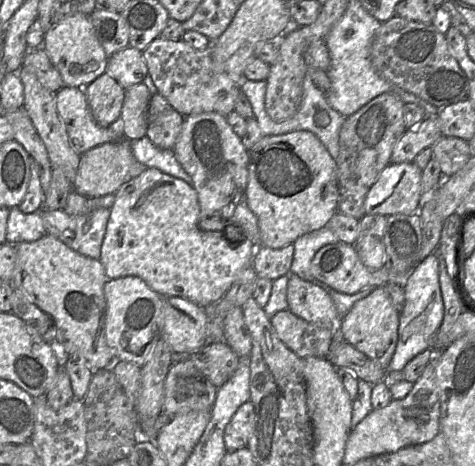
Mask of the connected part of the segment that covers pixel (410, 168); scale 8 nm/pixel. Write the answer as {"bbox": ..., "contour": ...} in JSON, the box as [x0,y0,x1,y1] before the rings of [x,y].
{"bbox":[364,163,422,215],"contour":[[[389,163],[364,201],[366,215],[410,215],[421,207],[422,170],[414,163]]]}

